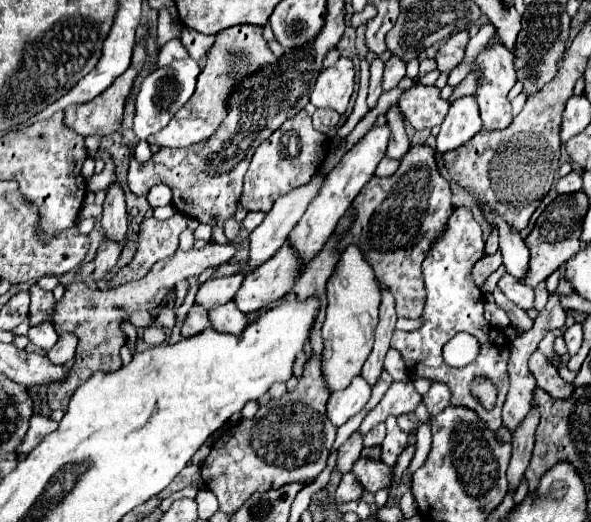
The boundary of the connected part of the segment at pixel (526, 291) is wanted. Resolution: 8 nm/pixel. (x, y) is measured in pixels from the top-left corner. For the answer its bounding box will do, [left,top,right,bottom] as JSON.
[498,274,534,310]

